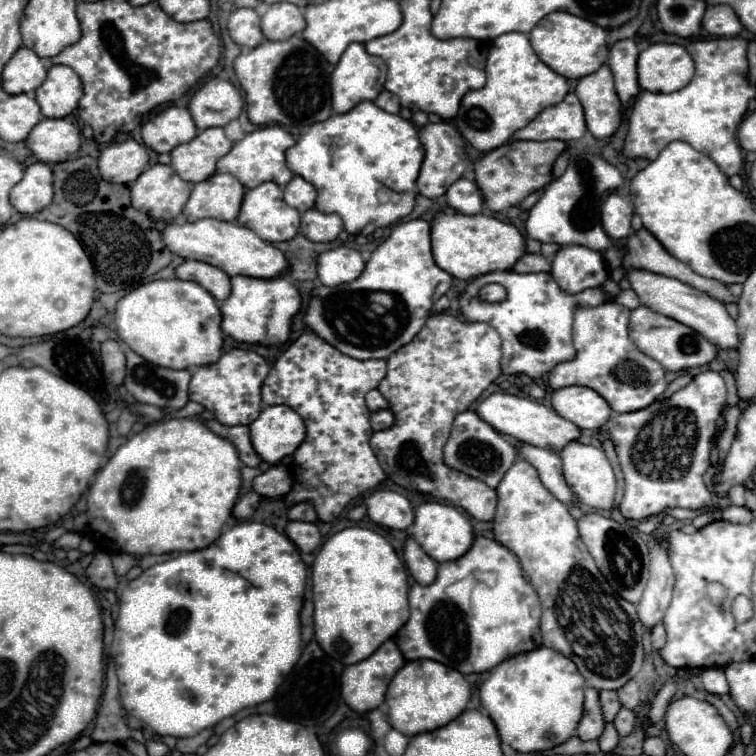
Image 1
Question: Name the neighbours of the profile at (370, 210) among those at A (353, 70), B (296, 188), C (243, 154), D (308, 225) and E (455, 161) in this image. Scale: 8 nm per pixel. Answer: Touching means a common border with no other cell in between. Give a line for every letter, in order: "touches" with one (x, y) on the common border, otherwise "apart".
A: touches (353, 105)
B: touches (312, 185)
C: touches (285, 160)
D: touches (332, 212)
E: touches (421, 161)

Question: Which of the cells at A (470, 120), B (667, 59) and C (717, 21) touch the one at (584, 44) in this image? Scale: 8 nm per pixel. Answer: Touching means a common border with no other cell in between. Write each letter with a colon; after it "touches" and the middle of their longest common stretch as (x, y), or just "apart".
A: touches (545, 62)
B: apart
C: apart

